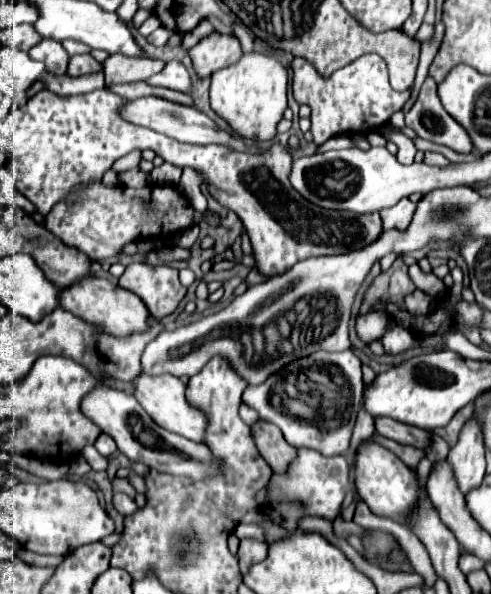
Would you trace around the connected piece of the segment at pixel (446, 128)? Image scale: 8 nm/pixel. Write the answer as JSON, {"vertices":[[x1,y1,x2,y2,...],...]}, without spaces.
{"vertices":[[426,77,418,99,406,111,406,127,414,129,418,137,432,141,436,145,446,145,458,153,470,153,472,151,472,139,456,123,442,107,438,95,436,95,436,81,432,77]]}

